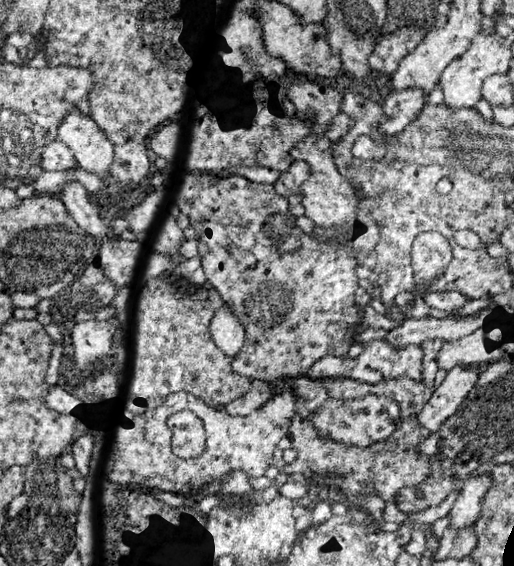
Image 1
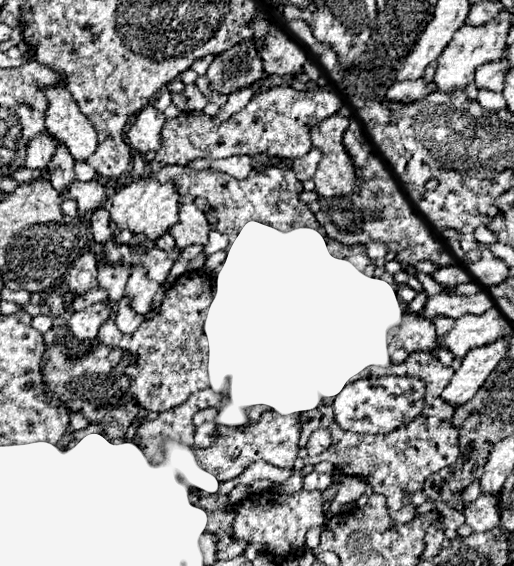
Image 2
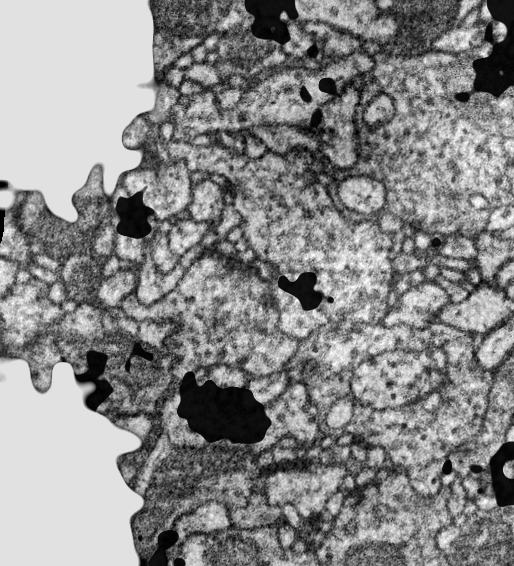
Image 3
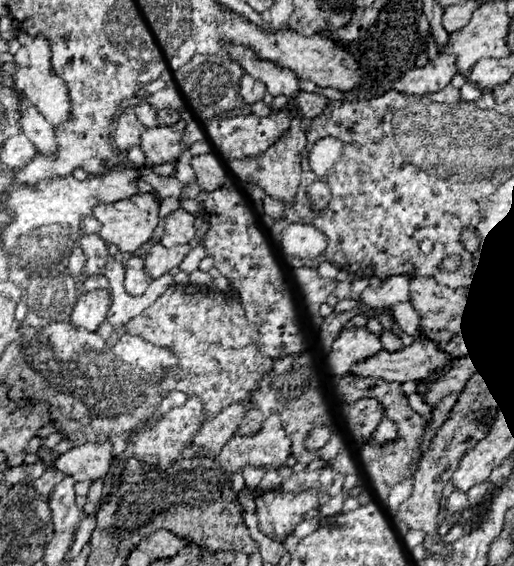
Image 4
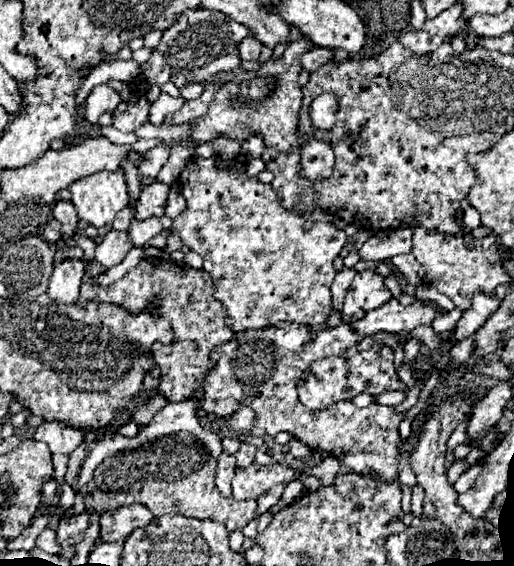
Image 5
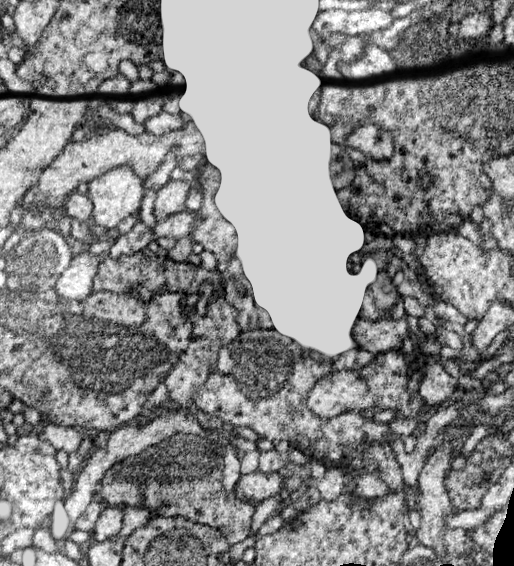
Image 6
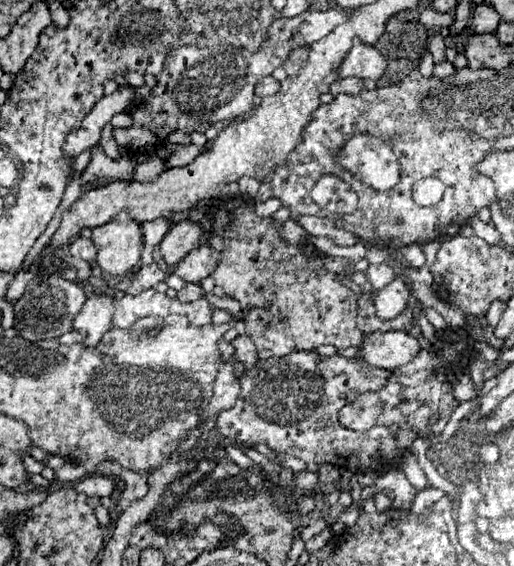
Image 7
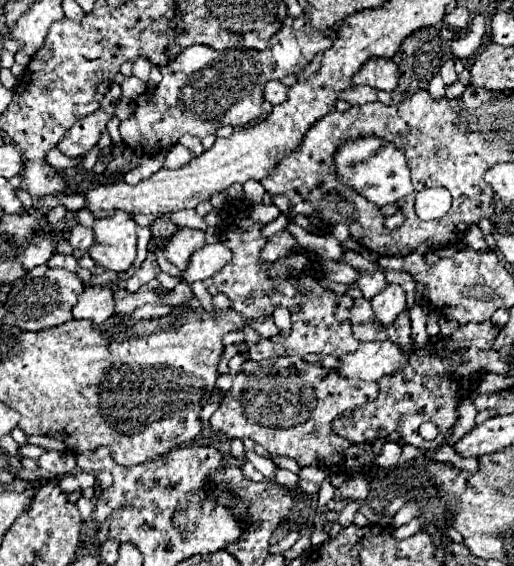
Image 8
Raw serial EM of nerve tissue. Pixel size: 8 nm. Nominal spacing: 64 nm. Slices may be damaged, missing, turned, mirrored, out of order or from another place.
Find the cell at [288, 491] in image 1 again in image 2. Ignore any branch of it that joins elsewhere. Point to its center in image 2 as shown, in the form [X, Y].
[312, 481]

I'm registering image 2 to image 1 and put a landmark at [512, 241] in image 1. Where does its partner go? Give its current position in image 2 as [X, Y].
[502, 232]

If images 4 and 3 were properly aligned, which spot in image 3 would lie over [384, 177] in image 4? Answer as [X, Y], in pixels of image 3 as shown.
[434, 133]

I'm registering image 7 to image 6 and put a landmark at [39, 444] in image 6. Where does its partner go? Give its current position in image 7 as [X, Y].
[75, 492]

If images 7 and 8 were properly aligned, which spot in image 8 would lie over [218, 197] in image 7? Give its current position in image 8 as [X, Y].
[223, 197]

